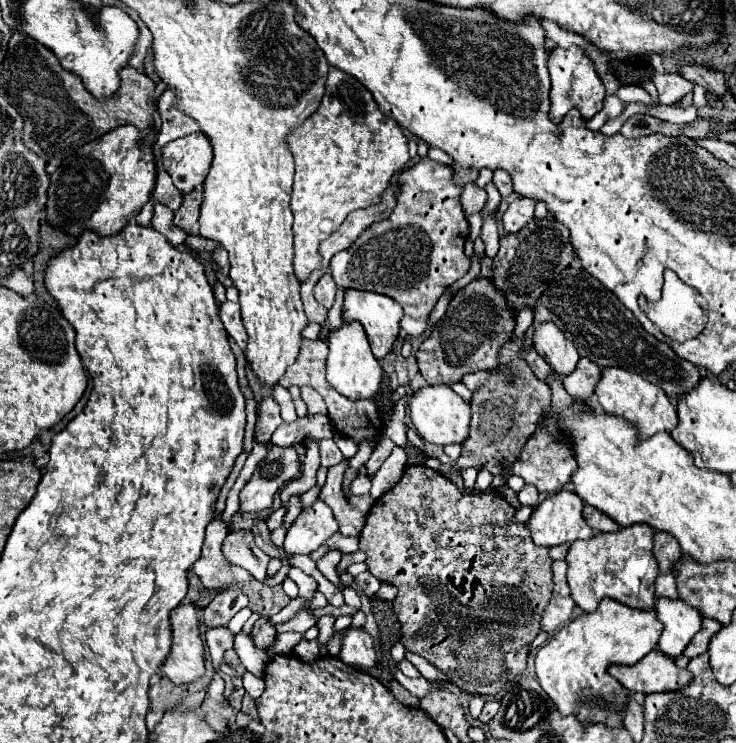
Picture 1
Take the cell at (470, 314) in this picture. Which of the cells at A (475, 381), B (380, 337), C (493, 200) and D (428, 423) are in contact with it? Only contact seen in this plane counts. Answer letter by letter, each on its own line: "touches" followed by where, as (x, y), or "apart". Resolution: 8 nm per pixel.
A: touches (475, 372)
B: apart
C: apart
D: touches (439, 384)

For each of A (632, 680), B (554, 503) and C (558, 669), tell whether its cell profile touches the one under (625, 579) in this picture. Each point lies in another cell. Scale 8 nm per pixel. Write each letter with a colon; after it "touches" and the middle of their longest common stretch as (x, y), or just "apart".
A: apart
B: touches (583, 538)
C: touches (621, 603)

